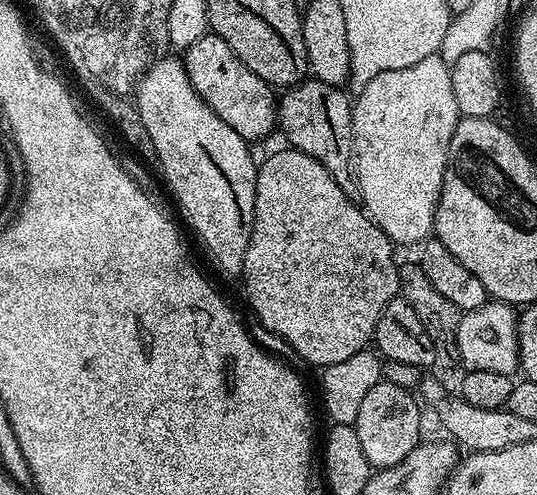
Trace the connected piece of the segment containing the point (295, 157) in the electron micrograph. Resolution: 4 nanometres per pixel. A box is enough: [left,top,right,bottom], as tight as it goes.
[244,148,400,367]

